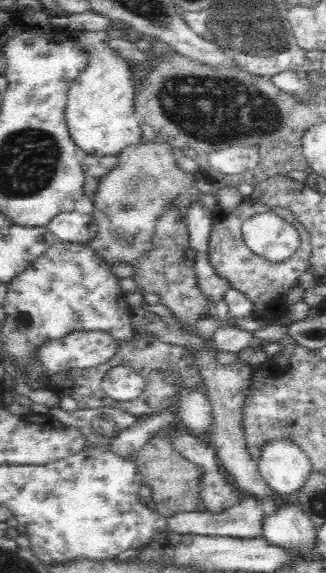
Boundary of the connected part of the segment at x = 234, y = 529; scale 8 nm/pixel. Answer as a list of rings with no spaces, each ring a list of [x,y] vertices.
[[[243,495],[239,503],[220,512],[177,513],[177,515],[167,518],[167,531],[176,534],[209,534],[251,539],[262,535],[263,521],[265,521],[266,516],[263,506],[256,499],[248,497],[248,495]]]

